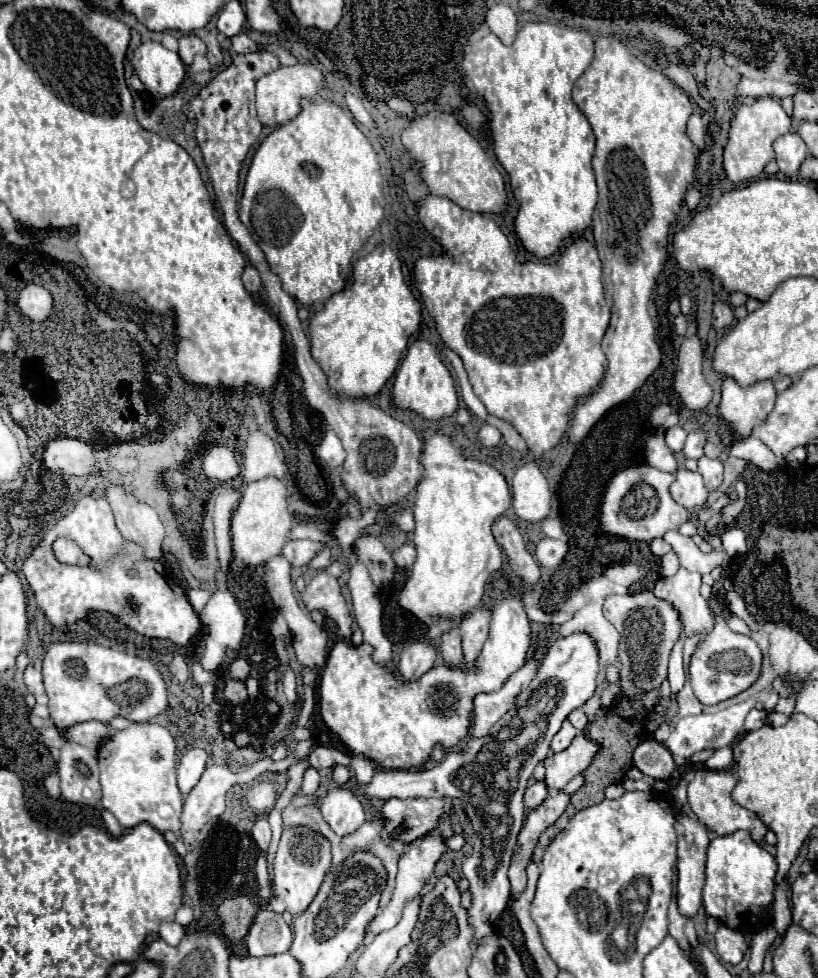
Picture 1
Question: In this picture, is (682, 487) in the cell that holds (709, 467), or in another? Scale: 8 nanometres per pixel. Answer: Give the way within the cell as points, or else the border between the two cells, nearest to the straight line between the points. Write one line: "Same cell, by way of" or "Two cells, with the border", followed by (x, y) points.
Two cells, with the border (697, 471), (703, 475), (704, 482), (707, 485), (707, 488), (711, 491)

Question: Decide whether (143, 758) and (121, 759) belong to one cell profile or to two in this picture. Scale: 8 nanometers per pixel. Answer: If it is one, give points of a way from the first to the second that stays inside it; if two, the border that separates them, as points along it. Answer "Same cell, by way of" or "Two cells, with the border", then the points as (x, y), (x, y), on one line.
Same cell, by way of (131, 753)

